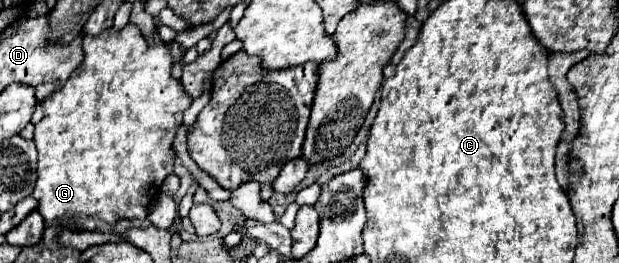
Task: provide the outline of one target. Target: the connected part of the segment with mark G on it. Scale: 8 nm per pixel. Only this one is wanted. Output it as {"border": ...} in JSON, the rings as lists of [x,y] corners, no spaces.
{"border":[[[126,25],[120,31],[106,31],[98,37],[84,37],[84,61],[78,67],[78,71],[74,71],[70,75],[70,79],[64,83],[62,89],[58,89],[54,93],[54,97],[42,101],[44,107],[44,117],[40,123],[36,123],[36,131],[34,131],[34,143],[38,149],[38,179],[32,191],[32,197],[38,199],[38,211],[42,213],[46,225],[62,225],[62,227],[76,227],[82,231],[100,231],[100,233],[112,233],[114,225],[118,225],[118,217],[126,217],[126,221],[142,221],[148,217],[148,209],[150,203],[154,201],[154,197],[160,193],[160,185],[162,181],[172,173],[174,167],[174,151],[172,151],[172,139],[176,135],[176,125],[182,123],[182,115],[184,111],[190,107],[192,99],[190,95],[182,89],[182,83],[172,79],[170,75],[172,69],[172,57],[168,55],[168,47],[158,41],[154,45],[148,45],[148,41],[142,37],[140,29],[134,25]]]}

